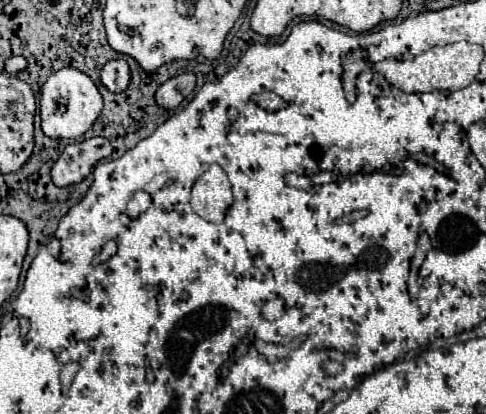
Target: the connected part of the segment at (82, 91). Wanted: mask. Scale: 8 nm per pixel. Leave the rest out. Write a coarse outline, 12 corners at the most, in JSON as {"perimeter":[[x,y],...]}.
{"perimeter":[[76,68],[54,72],[40,92],[42,132],[82,138],[102,96]]}

